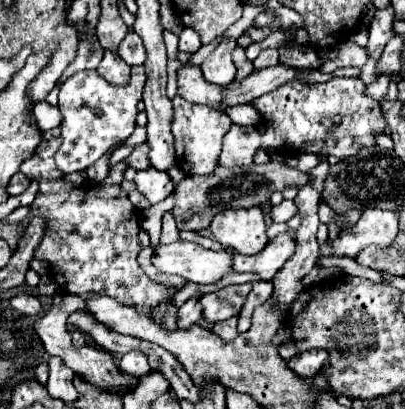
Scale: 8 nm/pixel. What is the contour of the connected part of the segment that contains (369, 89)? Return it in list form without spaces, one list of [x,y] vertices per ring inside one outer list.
[[[383,74],[379,77],[379,79],[377,79],[377,81],[375,81],[375,83],[367,85],[365,92],[367,95],[373,97],[374,99],[377,99],[377,101],[380,101],[387,95],[389,82],[389,75]]]

